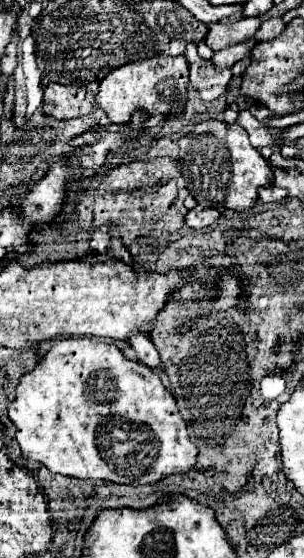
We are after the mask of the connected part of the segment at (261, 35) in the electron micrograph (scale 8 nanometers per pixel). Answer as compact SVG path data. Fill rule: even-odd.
M272 17L262 23L260 31L256 33L256 41L270 41L270 39L278 37L284 29L286 29L286 21L282 17Z

